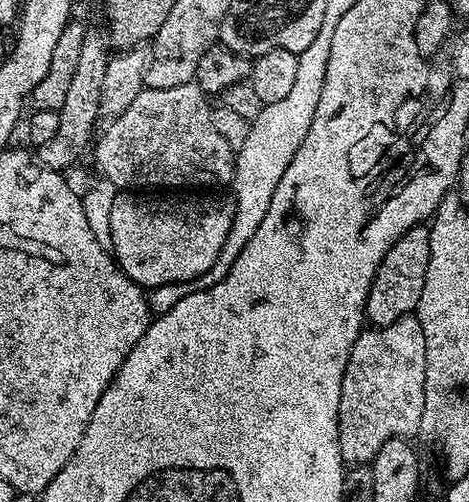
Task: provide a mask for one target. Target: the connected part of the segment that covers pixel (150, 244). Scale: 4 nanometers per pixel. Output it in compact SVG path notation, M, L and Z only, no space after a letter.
M118 192L112 200L112 251L114 260L137 286L153 288L164 284L190 282L212 264L224 248L224 240L232 228L234 199L221 198L218 192L198 192L195 198L141 198L138 192Z

